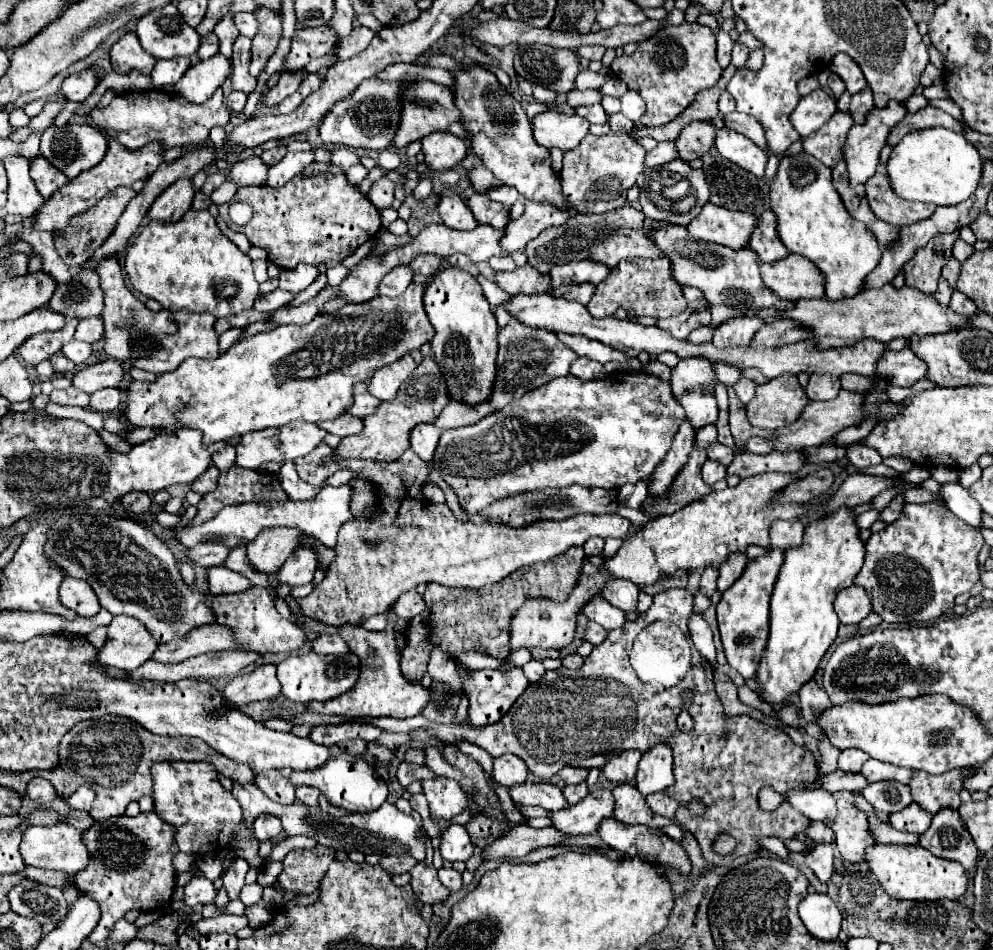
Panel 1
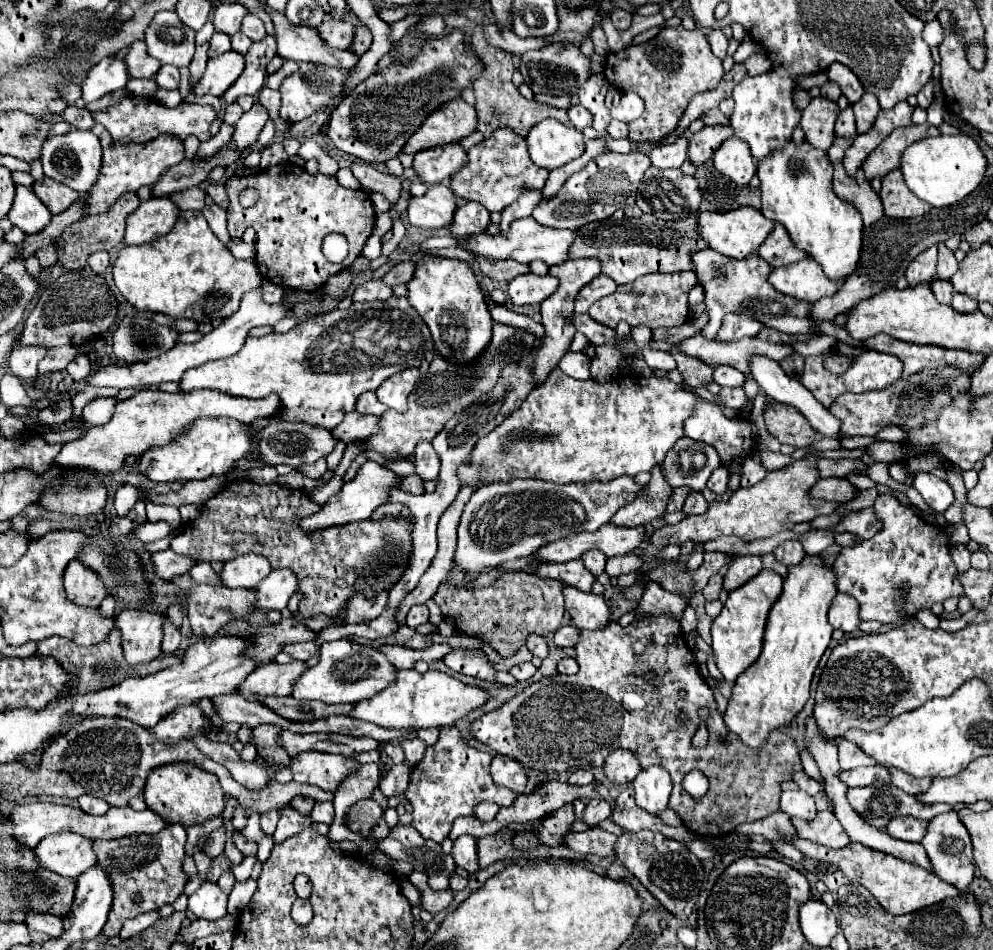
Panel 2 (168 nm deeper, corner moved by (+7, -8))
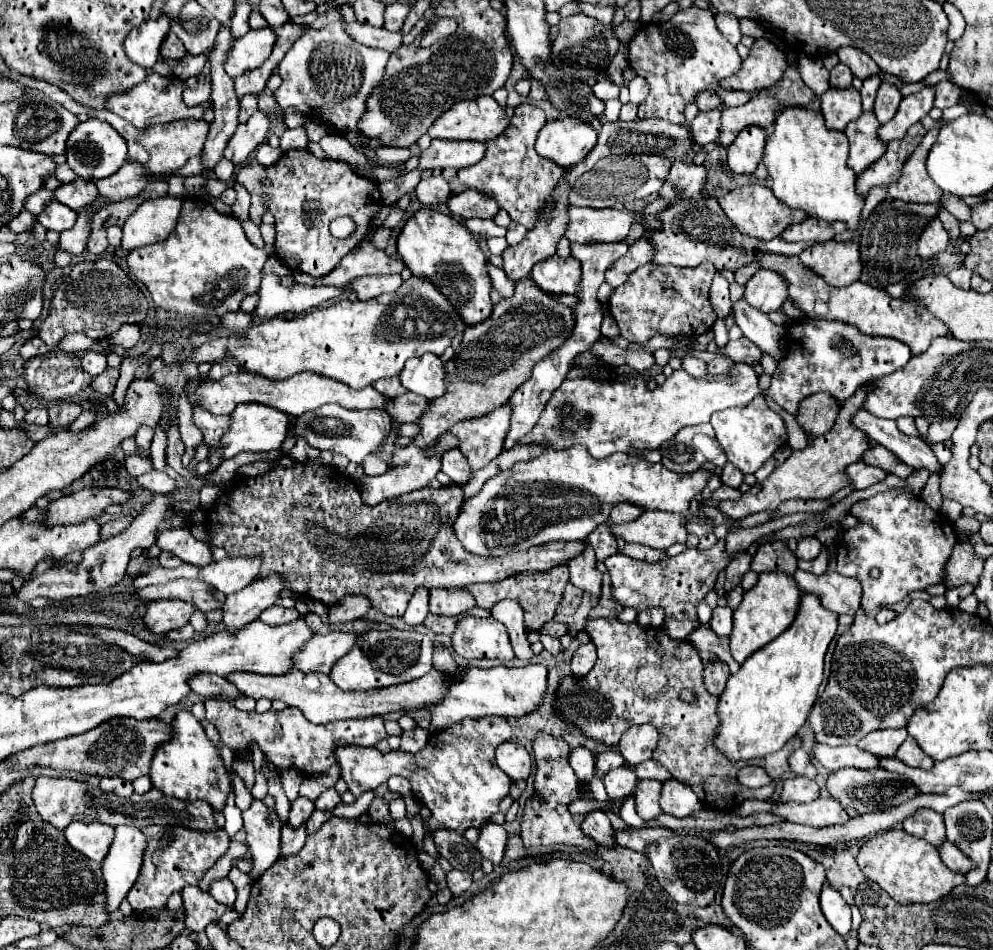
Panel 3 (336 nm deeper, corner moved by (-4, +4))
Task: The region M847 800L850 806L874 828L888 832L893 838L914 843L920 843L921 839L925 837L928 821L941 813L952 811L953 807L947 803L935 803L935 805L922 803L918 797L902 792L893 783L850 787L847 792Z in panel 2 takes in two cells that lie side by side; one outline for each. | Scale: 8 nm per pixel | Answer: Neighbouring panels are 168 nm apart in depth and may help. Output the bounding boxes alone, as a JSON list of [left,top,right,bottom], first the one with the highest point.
[[847,783,952,831],[886,816,928,843]]

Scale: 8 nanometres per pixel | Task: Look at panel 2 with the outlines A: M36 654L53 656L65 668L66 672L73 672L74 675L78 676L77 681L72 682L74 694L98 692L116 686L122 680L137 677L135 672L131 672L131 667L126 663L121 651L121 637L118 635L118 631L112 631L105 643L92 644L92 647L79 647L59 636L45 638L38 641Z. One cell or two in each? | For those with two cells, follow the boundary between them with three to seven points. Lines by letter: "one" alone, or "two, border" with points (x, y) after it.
A: one

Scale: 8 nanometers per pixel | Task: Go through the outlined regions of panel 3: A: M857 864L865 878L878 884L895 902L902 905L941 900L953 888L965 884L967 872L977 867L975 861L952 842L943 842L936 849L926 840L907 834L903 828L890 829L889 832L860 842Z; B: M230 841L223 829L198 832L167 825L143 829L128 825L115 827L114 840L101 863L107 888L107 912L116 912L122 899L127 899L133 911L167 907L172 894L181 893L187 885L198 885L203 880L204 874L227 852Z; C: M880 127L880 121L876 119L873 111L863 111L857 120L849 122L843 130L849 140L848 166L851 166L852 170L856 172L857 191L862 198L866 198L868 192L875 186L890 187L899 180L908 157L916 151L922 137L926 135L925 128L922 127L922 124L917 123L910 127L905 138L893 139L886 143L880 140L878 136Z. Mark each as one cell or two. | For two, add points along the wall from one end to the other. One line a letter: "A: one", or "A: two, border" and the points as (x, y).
A: two, border (937, 849), (941, 859), (953, 871), (964, 875)
B: two, border (142, 829), (141, 832), (147, 839), (147, 845), (142, 856), (139, 873), (125, 898)
C: two, border (887, 143), (886, 149), (880, 157), (856, 174)

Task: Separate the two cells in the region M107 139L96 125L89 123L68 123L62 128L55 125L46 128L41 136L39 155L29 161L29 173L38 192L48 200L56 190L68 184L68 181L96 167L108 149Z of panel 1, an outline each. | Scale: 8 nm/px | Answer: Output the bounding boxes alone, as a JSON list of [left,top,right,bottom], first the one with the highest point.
[[39,123,108,181],[29,155,69,200]]

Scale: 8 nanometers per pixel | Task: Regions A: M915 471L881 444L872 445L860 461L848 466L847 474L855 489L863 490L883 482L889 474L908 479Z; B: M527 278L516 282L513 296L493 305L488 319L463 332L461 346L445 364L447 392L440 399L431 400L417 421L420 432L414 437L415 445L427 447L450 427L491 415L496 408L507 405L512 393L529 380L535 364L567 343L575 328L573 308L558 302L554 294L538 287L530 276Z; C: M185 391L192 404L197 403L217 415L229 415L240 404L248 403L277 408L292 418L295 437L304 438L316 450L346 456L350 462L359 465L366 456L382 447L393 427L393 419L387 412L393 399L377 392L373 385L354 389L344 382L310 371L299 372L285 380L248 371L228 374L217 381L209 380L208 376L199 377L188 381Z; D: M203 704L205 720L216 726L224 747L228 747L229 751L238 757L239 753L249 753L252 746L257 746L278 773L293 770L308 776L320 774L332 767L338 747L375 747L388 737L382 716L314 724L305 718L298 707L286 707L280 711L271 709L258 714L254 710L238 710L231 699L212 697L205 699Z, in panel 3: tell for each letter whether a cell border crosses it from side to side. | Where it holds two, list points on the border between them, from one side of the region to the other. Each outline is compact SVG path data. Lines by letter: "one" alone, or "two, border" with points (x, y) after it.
A: two, border (861, 459), (871, 465), (877, 465), (889, 473)
B: one
C: two, border (386, 411), (374, 409), (352, 410), (341, 407), (336, 403), (325, 403), (292, 418)
D: one

